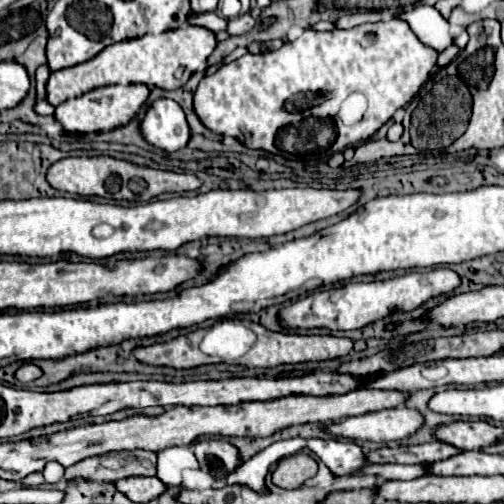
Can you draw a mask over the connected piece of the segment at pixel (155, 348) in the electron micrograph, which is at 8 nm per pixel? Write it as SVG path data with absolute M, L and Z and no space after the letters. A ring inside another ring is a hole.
M197 328L193 332L189 332L187 336L179 336L171 342L141 346L133 354L143 364L171 366L171 368L177 368L177 370L197 368L197 366L203 366L203 364L213 364L213 358L205 356L199 350L199 344L201 344L206 332L207 329Z

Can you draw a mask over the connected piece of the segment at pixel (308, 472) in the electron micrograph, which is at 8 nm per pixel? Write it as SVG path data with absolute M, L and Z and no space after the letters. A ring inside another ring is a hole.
M295 454L279 462L277 470L273 472L273 484L279 488L299 488L307 478L317 474L317 462L311 456Z

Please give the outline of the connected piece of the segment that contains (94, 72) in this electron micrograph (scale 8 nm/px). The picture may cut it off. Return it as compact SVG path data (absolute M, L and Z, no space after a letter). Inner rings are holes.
M187 26L187 28L167 30L159 36L123 40L123 42L107 46L95 58L83 64L53 72L47 82L47 102L53 106L59 106L61 102L69 98L77 98L89 90L109 86L109 84L147 84L147 86L163 88L163 90L175 90L183 86L189 80L189 76L207 62L215 46L217 46L215 34L211 30L205 30L203 26ZM179 66L185 66L185 74L183 78L177 80L175 70Z

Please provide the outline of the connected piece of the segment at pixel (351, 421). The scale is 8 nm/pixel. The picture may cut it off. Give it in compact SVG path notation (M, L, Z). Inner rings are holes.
M397 406L393 410L379 410L357 418L345 418L341 422L329 424L327 432L333 436L345 436L353 440L399 442L419 432L423 424L425 418L419 410Z

